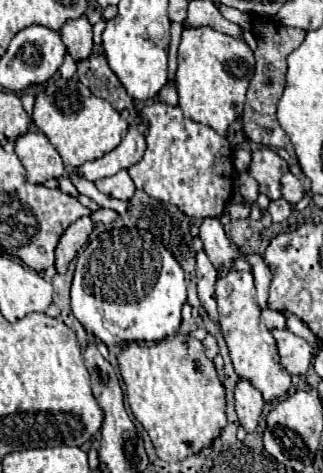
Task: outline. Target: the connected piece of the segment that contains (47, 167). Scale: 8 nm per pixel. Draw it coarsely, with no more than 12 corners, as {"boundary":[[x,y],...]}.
{"boundary":[[44,133],[20,135],[16,155],[28,183],[64,175]]}

